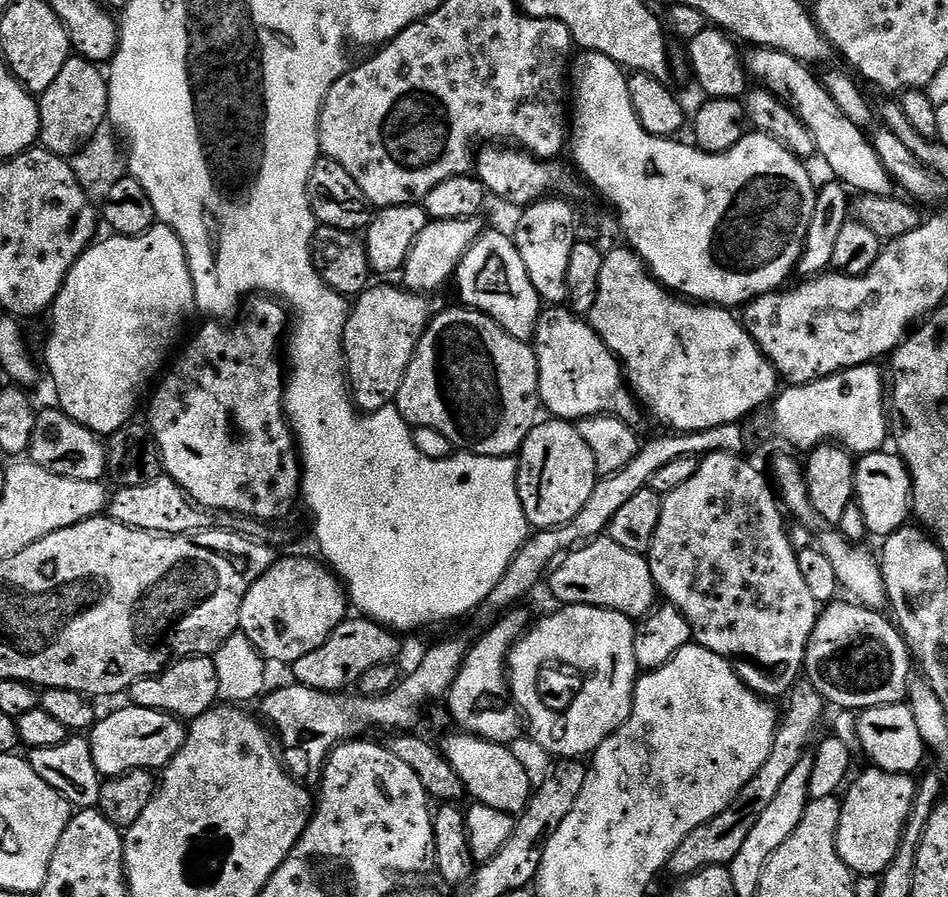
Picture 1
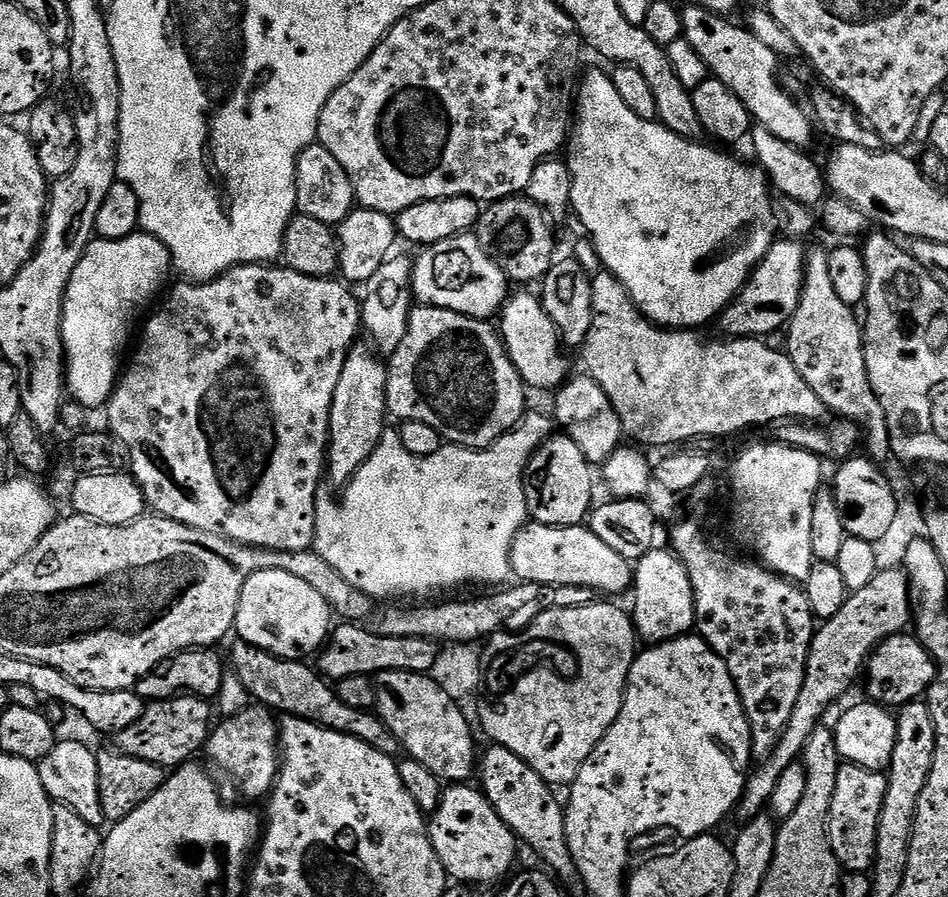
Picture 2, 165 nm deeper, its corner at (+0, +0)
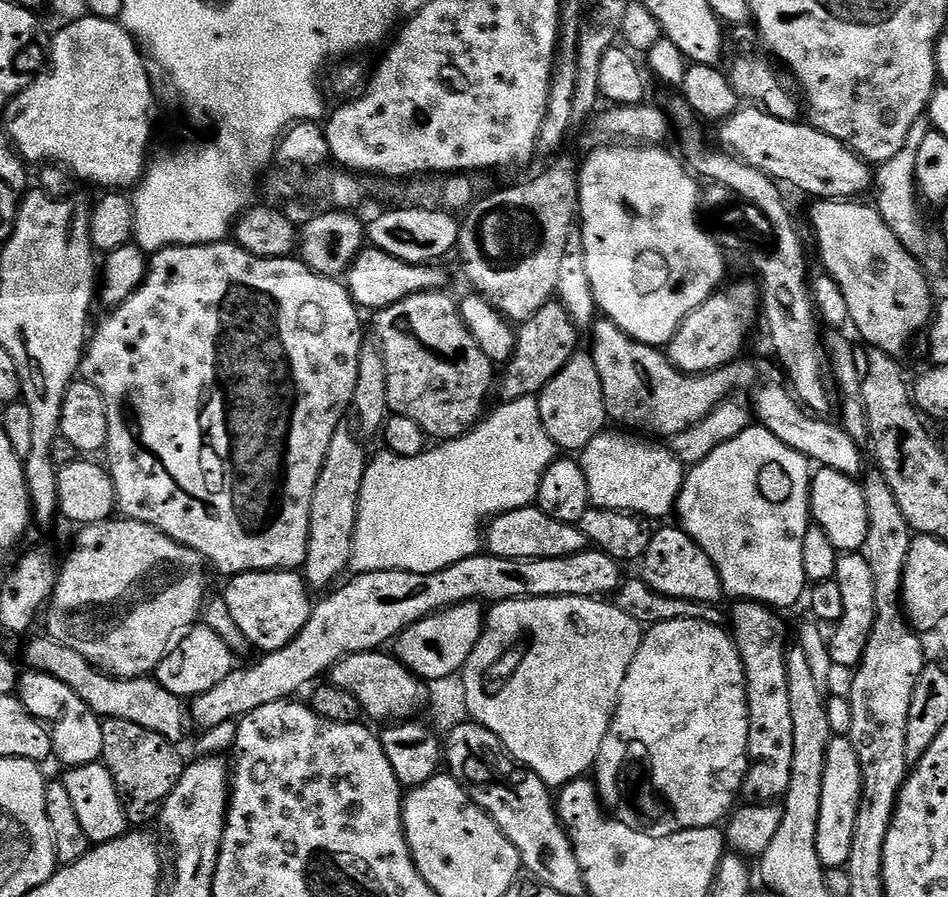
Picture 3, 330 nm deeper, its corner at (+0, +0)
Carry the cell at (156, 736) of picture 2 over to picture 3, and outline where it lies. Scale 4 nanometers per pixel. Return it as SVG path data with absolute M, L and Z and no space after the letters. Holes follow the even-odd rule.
M585 550L573 556L550 560L503 560L497 556L477 554L462 562L454 562L448 568L438 570L434 574L414 574L413 572L361 572L353 575L349 584L341 583L335 590L329 591L321 604L313 607L306 626L282 650L274 650L259 657L257 664L249 668L233 667L232 672L214 690L195 697L190 704L190 720L207 730L214 726L222 726L222 722L236 722L241 716L258 710L258 706L270 706L270 702L287 700L295 697L295 692L303 690L307 684L315 685L320 675L331 673L332 667L342 658L353 656L359 652L374 652L385 647L384 643L395 641L401 632L405 632L411 624L443 612L445 608L453 608L456 604L464 604L468 600L485 602L489 605L500 604L503 600L533 600L534 598L554 598L555 596L591 596L608 598L621 587L621 565L611 560L607 554L599 550Z

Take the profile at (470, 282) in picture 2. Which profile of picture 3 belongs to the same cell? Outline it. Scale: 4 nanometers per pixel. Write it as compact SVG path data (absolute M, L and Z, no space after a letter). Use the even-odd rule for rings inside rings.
M371 246L365 247L357 254L356 261L349 266L346 273L348 292L357 308L361 310L389 308L419 292L443 289L447 280L448 276L440 266L407 264L398 258L390 258L390 254Z

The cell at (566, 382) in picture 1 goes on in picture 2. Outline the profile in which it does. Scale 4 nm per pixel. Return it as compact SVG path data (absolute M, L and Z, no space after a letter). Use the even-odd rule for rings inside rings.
M520 290L517 296L516 293L509 295L498 317L500 339L504 342L508 357L514 362L518 374L529 389L555 390L569 379L567 356L569 353L561 341L560 331L554 326L550 314L546 314L543 299L537 293L535 296L528 291L532 290Z

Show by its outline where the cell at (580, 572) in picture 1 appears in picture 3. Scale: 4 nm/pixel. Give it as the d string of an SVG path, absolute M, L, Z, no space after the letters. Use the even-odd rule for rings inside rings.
M536 506L503 512L501 516L495 517L486 528L487 555L497 556L503 560L562 559L565 556L583 552L585 548L584 533L579 527L551 520Z

